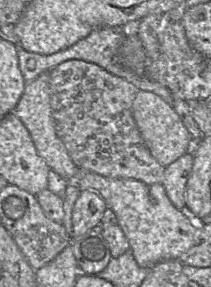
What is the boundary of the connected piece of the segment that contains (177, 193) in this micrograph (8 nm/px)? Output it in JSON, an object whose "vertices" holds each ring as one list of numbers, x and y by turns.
{"vertices":[[185,153,177,160,165,167,162,185,172,204,187,213,185,202,186,184,192,171,193,154]]}

